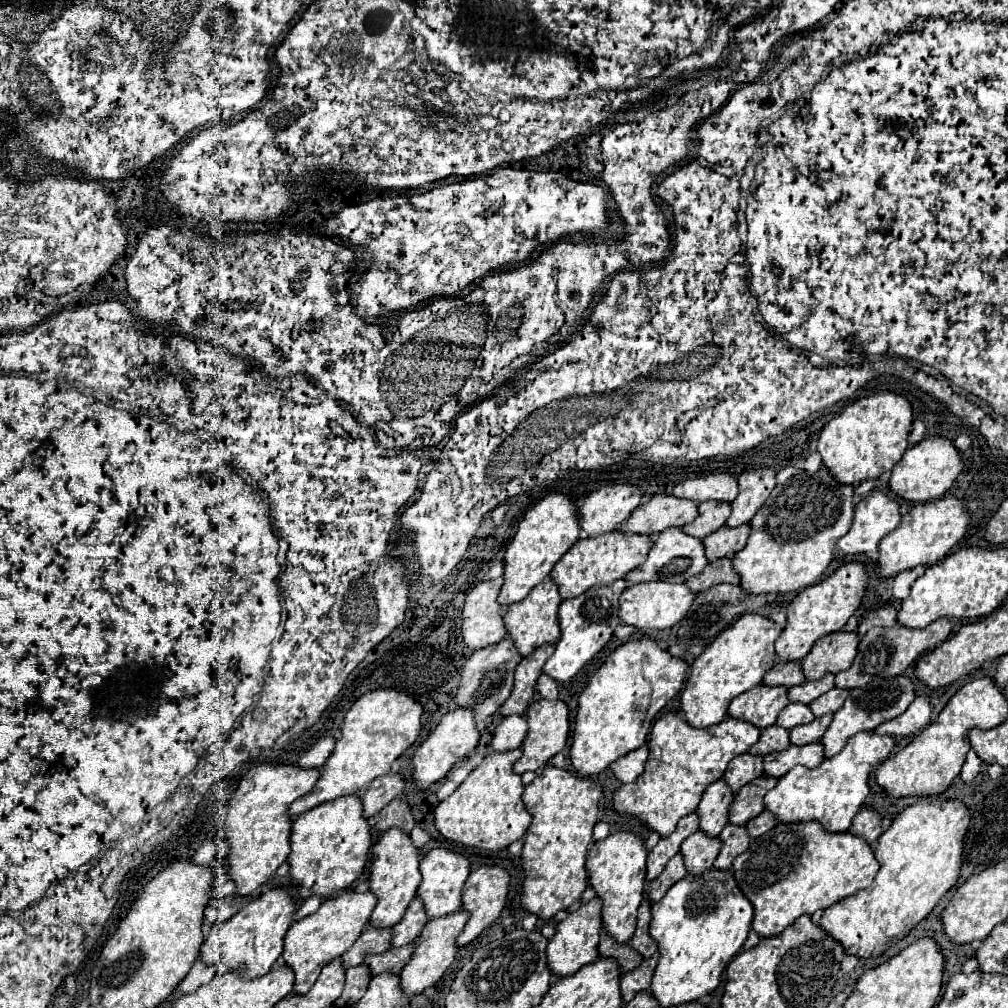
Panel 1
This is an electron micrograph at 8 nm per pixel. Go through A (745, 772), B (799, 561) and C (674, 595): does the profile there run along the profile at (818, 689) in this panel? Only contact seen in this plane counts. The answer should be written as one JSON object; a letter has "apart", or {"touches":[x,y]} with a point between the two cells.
{"A":"apart","B":"apart","C":"apart"}

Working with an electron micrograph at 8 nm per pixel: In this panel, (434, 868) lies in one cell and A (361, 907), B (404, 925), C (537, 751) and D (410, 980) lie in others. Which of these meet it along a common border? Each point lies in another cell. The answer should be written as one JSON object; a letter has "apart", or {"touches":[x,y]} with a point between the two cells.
{"A":"apart","B":{"touches":[424,906]},"C":"apart","D":{"touches":[446,915]}}

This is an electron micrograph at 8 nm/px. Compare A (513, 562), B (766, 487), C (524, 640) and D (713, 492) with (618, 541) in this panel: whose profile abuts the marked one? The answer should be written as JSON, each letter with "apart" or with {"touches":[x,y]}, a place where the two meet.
{"A":{"touches":[563,554]},"B":"apart","C":{"touches":[556,586]},"D":"apart"}

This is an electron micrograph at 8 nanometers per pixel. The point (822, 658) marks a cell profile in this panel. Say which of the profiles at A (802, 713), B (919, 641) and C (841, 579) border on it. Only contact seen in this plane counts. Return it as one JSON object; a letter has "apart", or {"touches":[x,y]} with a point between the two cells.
{"A":"apart","B":{"touches":[853,660]},"C":{"touches":[819,639]}}

